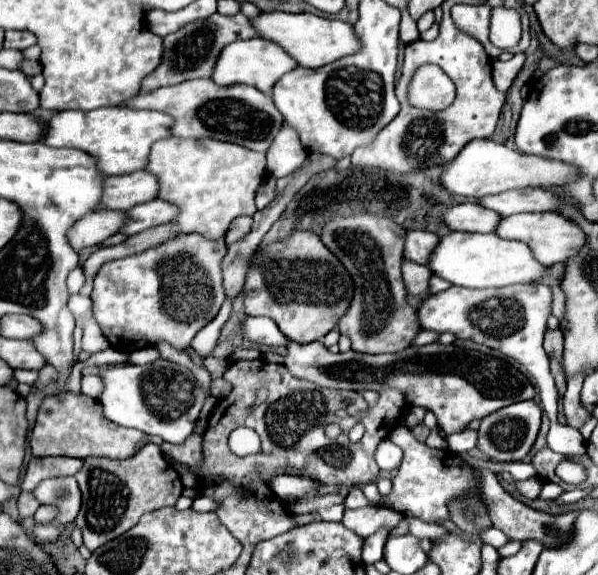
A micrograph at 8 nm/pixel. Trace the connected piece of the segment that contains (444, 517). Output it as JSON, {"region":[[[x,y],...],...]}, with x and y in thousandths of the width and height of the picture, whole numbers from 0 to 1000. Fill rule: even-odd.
{"region":[[[674,737],[664,739],[652,750],[651,763],[672,779],[674,797],[666,812],[666,823],[659,830],[659,843],[652,861],[639,864],[642,882],[689,896],[712,910],[742,910],[753,903],[749,875],[766,864],[779,861],[799,861],[806,875],[813,878],[816,899],[826,917],[843,923],[853,941],[880,941],[880,937],[900,937],[913,951],[926,951],[933,944],[943,944],[950,937],[953,917],[967,892],[943,892],[943,896],[916,896],[906,889],[893,889],[880,882],[876,875],[853,864],[839,843],[833,840],[829,826],[816,816],[793,812],[789,805],[776,802],[769,791],[742,784],[742,781],[719,781],[709,770],[699,770],[686,746]]]}

